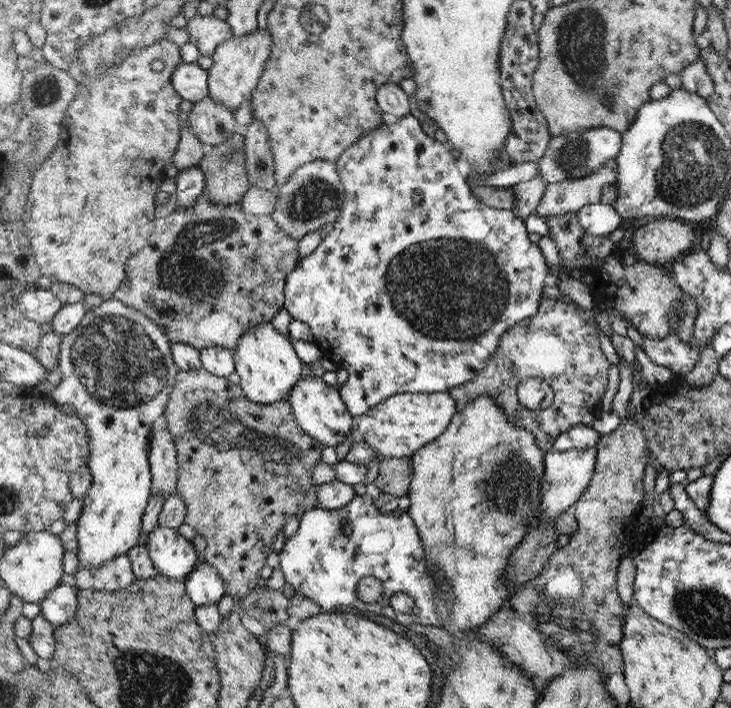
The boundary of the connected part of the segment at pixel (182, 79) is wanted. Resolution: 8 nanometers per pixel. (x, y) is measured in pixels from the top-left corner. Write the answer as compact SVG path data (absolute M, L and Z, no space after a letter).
M182 63L175 72L176 90L193 103L211 96L211 72L198 63Z

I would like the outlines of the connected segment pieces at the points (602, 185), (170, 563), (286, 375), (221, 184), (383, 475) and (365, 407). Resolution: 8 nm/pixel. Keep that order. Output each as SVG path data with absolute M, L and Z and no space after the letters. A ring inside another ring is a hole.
M609 161L586 179L547 184L534 214L558 216L577 213L582 207L592 204L613 205L618 195L618 170L615 161Z
M158 526L148 540L148 547L159 572L184 583L198 570L200 560L205 559L178 528Z
M271 321L248 327L239 340L239 346L233 351L235 371L241 378L240 385L246 395L257 403L272 404L286 399L295 384L303 378L303 362L296 355L292 341Z
M235 133L221 145L209 148L199 165L207 177L205 194L220 205L240 203L252 188L246 170L246 140Z
M384 457L380 460L380 471L373 484L382 493L401 497L408 494L411 486L414 464L411 457Z
M413 114L395 119L387 117L380 126L366 131L352 143L334 164L345 189L343 212L333 223L332 232L321 240L311 255L299 259L295 270L287 276L286 303L283 307L288 309L292 320L301 320L310 325L322 358L331 360L336 368L347 372L346 382L337 387L348 411L357 418L392 395L448 392L480 376L498 350L500 340L508 328L538 315L545 297L544 285L549 283L550 268L538 243L530 241L525 220L511 210L488 207L477 200L470 190L472 187L468 179L460 174L450 147L426 134L420 120Z

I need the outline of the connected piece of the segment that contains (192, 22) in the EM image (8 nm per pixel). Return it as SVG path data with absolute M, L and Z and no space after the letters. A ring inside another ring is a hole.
M197 14L188 20L190 42L196 44L204 56L214 57L222 43L232 38L231 25L214 14Z

